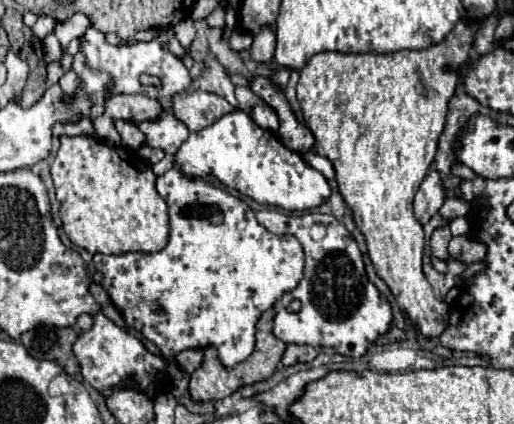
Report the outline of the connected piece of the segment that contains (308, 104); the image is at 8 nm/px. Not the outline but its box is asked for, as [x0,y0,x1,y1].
[297,20,477,336]

